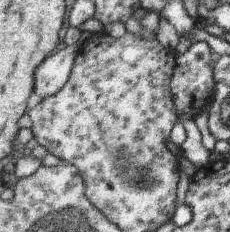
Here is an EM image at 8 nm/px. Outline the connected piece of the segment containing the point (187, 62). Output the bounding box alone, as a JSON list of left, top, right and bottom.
[170,41,214,116]

